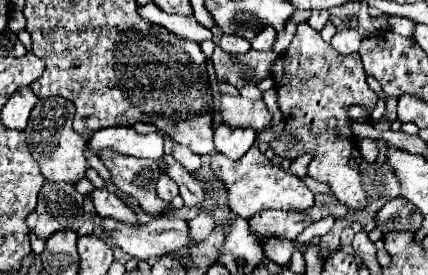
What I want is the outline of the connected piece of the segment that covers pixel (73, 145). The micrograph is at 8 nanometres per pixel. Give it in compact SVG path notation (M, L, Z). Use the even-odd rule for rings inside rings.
M58 96L38 100L30 112L30 120L24 130L28 148L30 148L30 154L34 156L34 160L38 160L44 178L50 182L76 184L86 174L88 164L86 164L84 152L82 152L86 140L82 134L74 132L72 120L74 120L74 104L70 104L70 100L58 98Z

